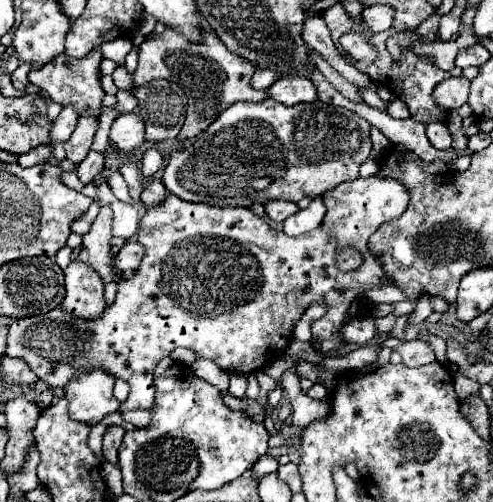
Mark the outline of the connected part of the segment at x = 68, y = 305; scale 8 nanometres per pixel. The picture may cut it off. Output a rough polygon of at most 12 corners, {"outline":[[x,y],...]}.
{"outline":[[71,261],[61,309],[99,319],[107,303],[101,277]]}

